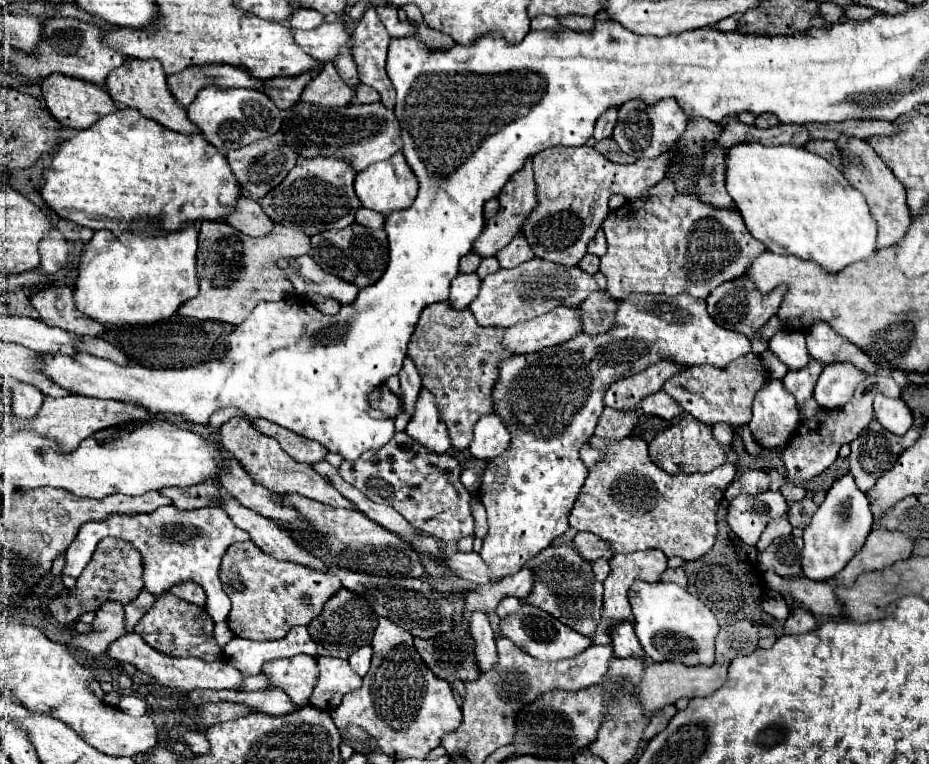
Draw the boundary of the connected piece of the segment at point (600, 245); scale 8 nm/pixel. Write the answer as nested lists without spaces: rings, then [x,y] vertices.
[[[598,229],[598,233],[594,235],[594,239],[588,243],[588,253],[594,253],[598,257],[602,257],[606,253],[606,237],[604,237],[602,229]]]

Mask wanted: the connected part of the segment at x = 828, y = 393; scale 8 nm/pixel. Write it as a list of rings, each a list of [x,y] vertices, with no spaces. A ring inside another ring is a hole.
[[[826,365],[814,387],[814,399],[824,409],[846,405],[862,379],[864,373],[858,373],[854,365]]]

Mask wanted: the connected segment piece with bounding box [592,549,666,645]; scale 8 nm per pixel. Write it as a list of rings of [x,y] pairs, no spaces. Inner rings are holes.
[[[658,549],[652,551],[638,551],[638,553],[628,553],[628,555],[614,555],[610,559],[610,575],[604,581],[604,609],[602,609],[602,619],[596,627],[596,635],[592,637],[594,645],[608,645],[612,641],[610,633],[618,623],[632,623],[634,615],[630,611],[628,603],[628,591],[634,581],[646,581],[646,583],[658,583],[660,575],[666,571],[666,557]]]

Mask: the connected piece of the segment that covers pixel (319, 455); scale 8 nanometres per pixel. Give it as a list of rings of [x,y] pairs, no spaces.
[[[258,419],[252,423],[260,433],[276,439],[280,443],[280,447],[298,463],[308,463],[314,465],[318,461],[324,461],[328,455],[328,449],[324,445],[320,445],[318,441],[306,439],[302,435],[296,435],[294,431],[288,431],[276,423],[270,423],[266,419]]]

